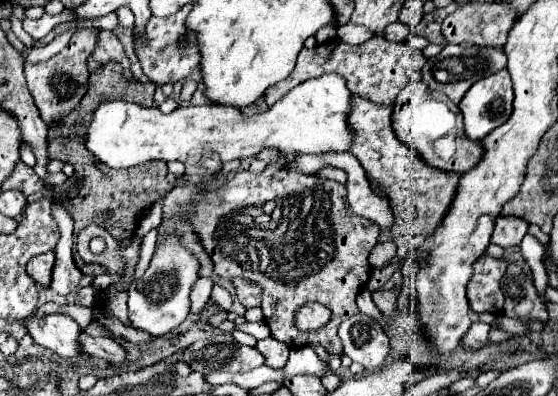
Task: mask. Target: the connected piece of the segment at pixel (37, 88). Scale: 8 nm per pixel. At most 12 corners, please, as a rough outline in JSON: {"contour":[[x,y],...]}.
{"contour":[[77,29],[43,63],[25,63],[45,123],[87,93],[87,57],[99,29]]}

